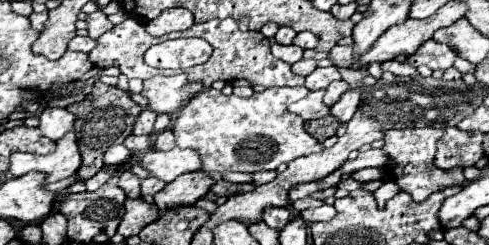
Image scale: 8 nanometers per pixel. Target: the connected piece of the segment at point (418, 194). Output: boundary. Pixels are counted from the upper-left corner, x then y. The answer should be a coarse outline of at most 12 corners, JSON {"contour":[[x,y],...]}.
{"contour":[[443,129],[385,131],[389,179],[415,201],[465,183],[435,167]]}

